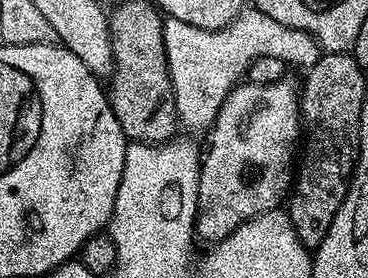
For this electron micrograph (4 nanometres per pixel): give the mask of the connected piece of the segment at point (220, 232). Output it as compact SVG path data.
M280 78L269 84L240 82L225 98L209 132L211 149L206 149L199 166L195 211L198 239L224 240L244 220L276 211L288 199L293 187L293 161L301 140L299 94L296 85L294 88L287 78Z

